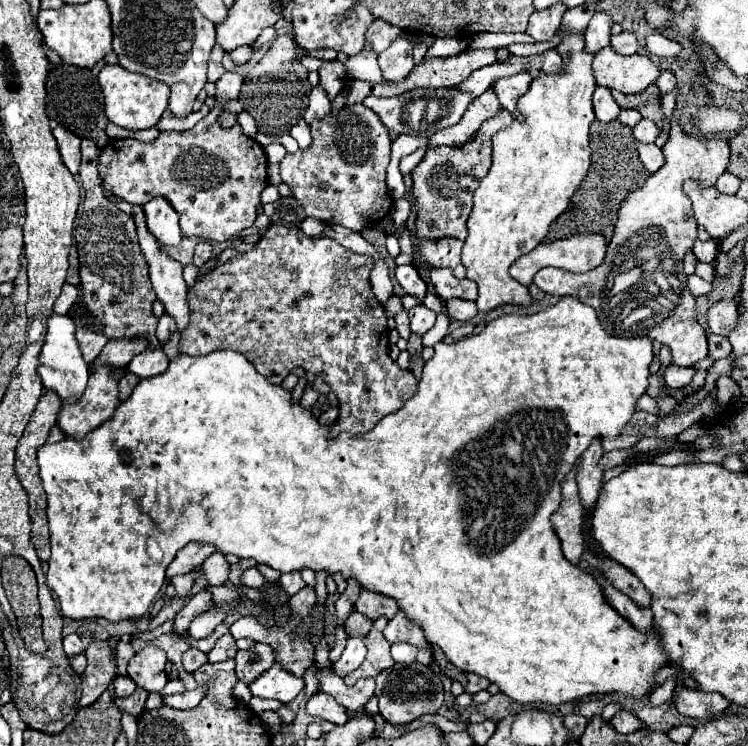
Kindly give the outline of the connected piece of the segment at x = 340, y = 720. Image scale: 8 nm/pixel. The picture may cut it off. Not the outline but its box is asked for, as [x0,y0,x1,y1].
[306,692,350,724]

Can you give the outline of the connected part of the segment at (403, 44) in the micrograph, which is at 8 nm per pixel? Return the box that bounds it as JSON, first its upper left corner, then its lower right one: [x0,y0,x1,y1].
[378,38,416,82]

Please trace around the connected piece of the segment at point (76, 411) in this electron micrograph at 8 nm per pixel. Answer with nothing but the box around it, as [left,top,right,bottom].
[58,366,120,438]

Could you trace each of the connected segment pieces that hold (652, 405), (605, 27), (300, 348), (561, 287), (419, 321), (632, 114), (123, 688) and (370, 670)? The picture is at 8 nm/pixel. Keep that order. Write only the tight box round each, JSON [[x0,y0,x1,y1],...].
[[638,394,668,418],[584,12,612,54],[182,226,418,434],[534,114,730,366],[408,304,436,334],[618,110,642,128],[112,676,136,698],[344,616,394,686]]

